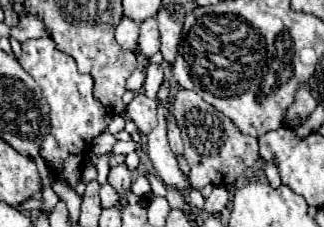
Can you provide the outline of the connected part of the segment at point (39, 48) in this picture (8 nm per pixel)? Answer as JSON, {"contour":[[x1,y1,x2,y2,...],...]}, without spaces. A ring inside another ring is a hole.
{"contour":[[49,36,39,40,27,40,21,44,19,64,33,76,33,80,41,86,43,96,49,104,51,130,43,138,41,156,49,162,55,176,67,180,73,188,81,180,81,168,89,156,93,140,107,128,111,114,107,108,93,98,93,80,89,74,81,74,75,66,75,60,57,50]]}

